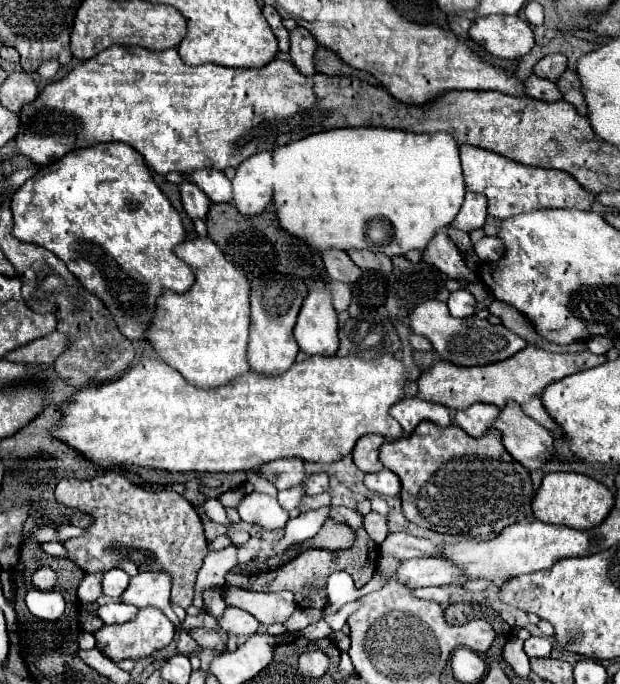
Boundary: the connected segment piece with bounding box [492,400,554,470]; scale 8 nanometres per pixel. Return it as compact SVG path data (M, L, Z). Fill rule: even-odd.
M512 400L508 402L492 424L502 434L504 448L526 468L540 468L554 454L552 434L522 412Z

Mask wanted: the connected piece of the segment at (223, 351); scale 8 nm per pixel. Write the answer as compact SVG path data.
M196 238L186 240L174 248L174 254L184 260L194 272L194 284L184 294L174 294L164 290L162 296L156 300L156 316L152 318L146 340L154 348L154 352L172 368L176 368L190 384L198 388L216 388L228 384L232 378L246 374L248 360L246 360L246 346L248 346L248 326L250 326L250 282L246 276L232 266L220 248L212 244L210 238Z

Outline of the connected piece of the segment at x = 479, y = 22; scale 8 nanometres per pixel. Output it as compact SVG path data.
M484 16L476 18L468 36L486 52L498 58L522 58L534 46L534 34L526 20L518 16Z

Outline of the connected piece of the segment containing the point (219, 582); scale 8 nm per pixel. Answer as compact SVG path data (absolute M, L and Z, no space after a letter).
M228 546L224 550L210 550L202 570L198 572L198 580L195 583L195 596L193 605L200 610L200 614L206 614L202 594L208 586L224 586L224 576L238 564L236 558L236 546Z

